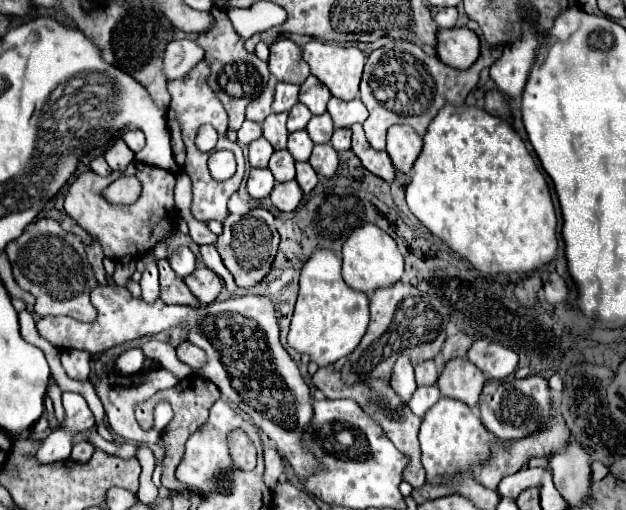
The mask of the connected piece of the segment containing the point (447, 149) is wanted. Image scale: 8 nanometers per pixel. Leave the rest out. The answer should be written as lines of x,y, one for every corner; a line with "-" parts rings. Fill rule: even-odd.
446,104
438,112
438,116
432,120
432,124
428,126
428,132
424,134
424,148
422,148
422,152
420,152
418,160
414,162
414,168
412,168
412,182
406,188
406,202
408,202
410,212
434,236
438,236
450,250
454,250
458,256
468,260
478,272
482,272
486,276
492,276
492,274
528,274
528,272
540,270
542,266
546,266
552,260
556,260
556,252
558,252
556,224
558,224
558,220
556,220
552,196
550,196
550,190
548,190
548,184
546,184
542,172
538,170
534,158
526,150
522,138
514,130
514,126
508,120
498,118
498,116
490,116
486,110
480,110
476,106
450,106
450,104

